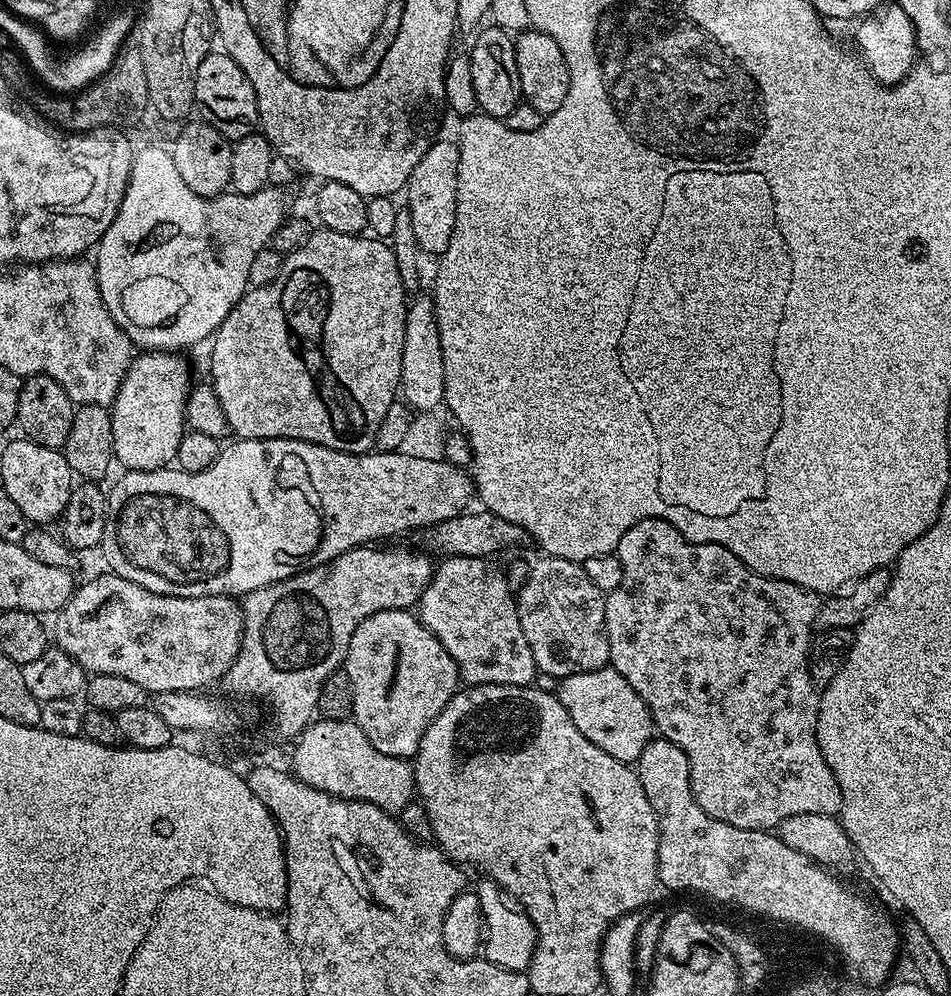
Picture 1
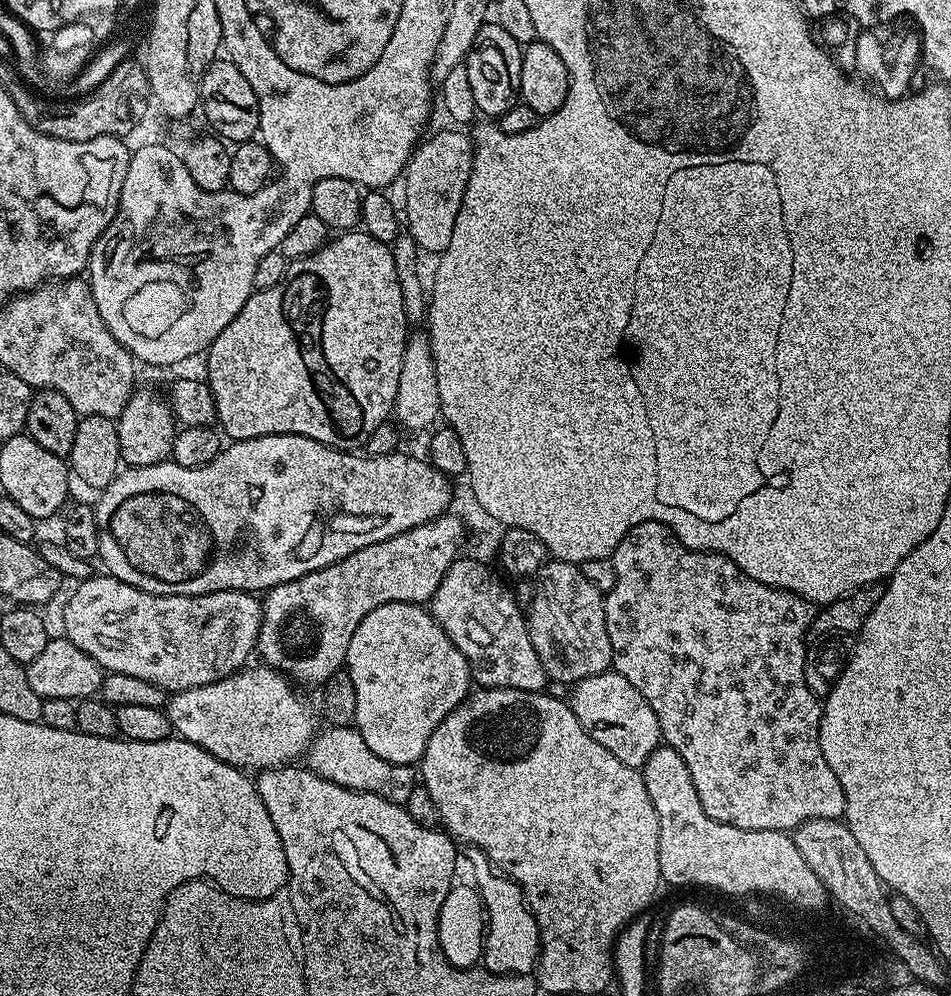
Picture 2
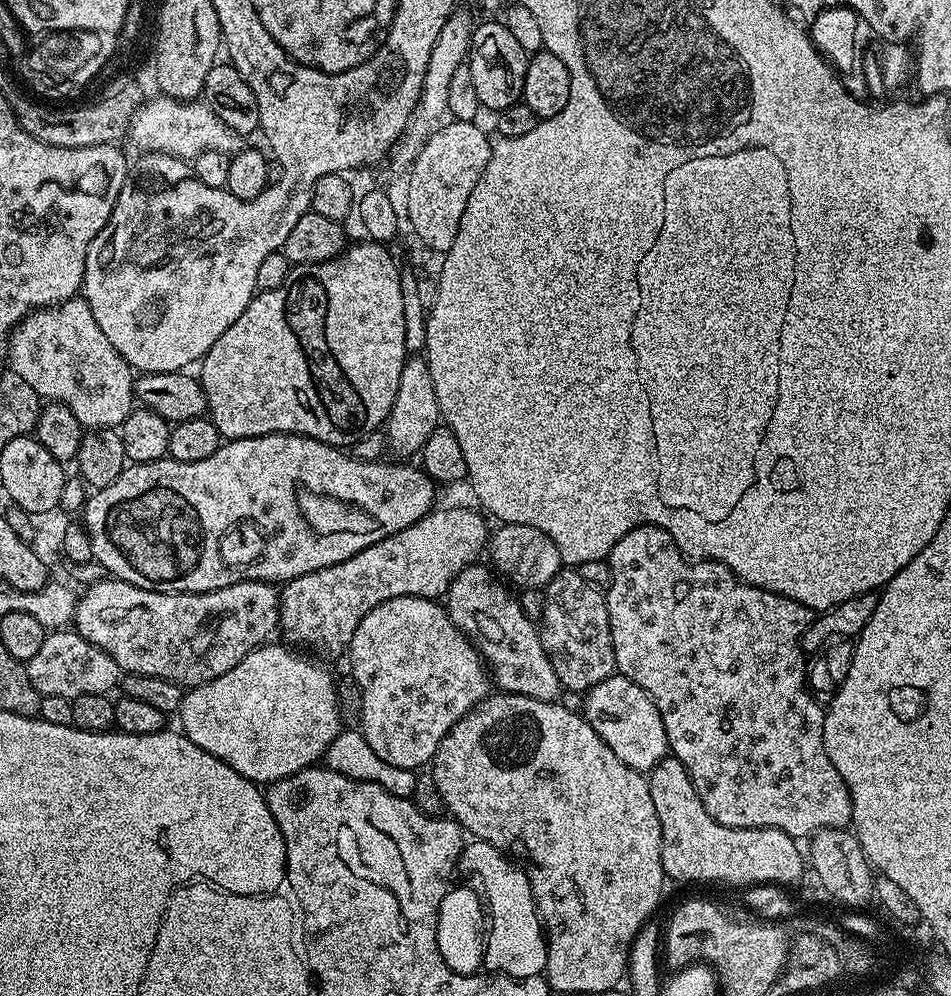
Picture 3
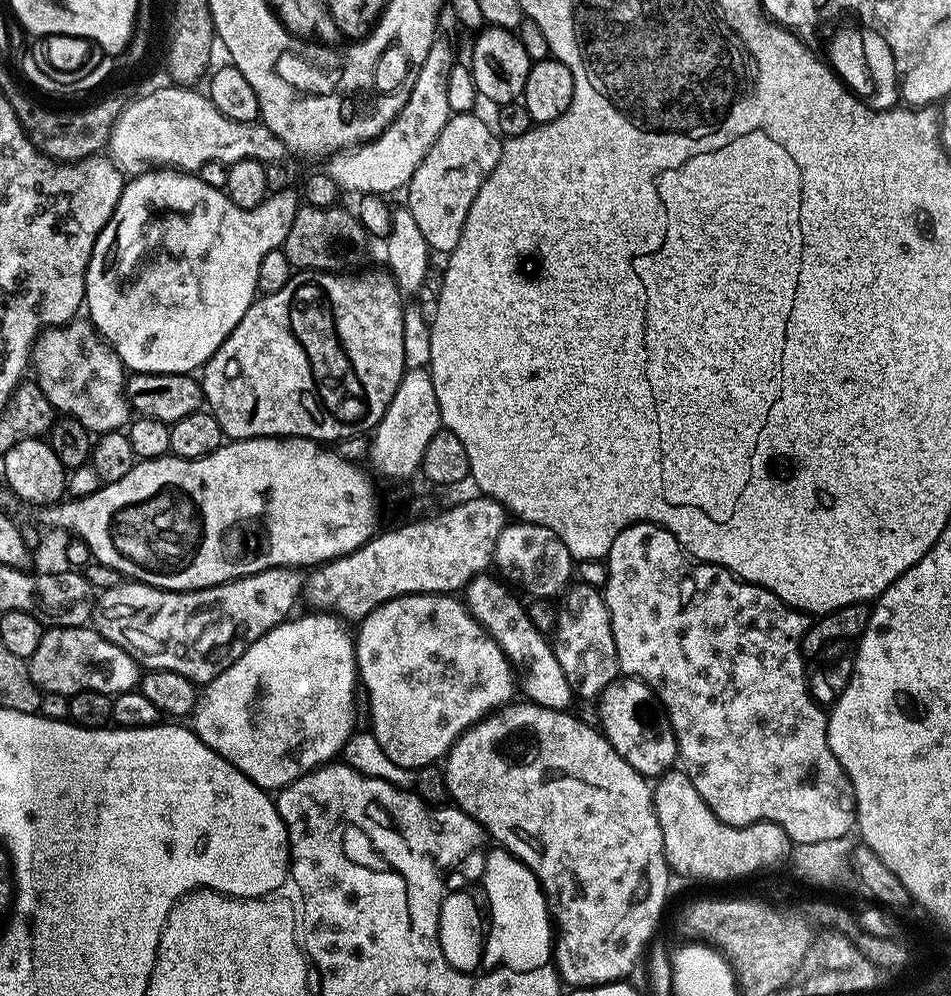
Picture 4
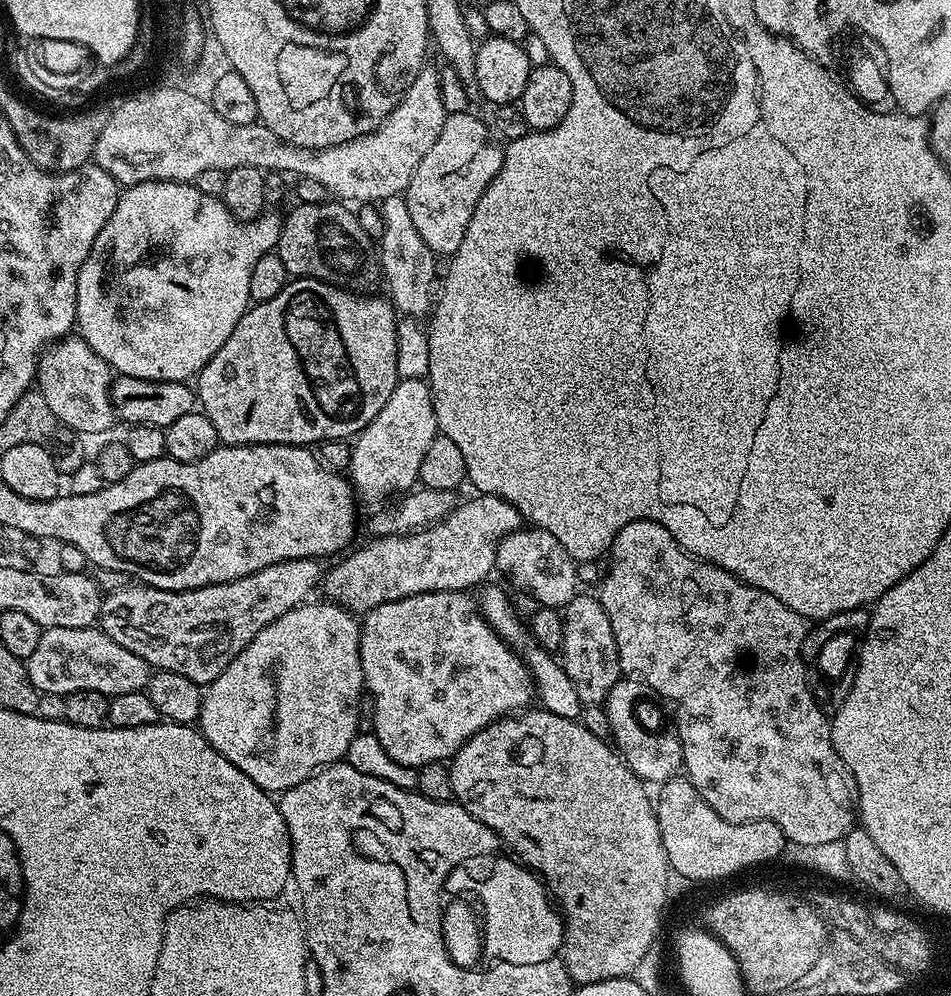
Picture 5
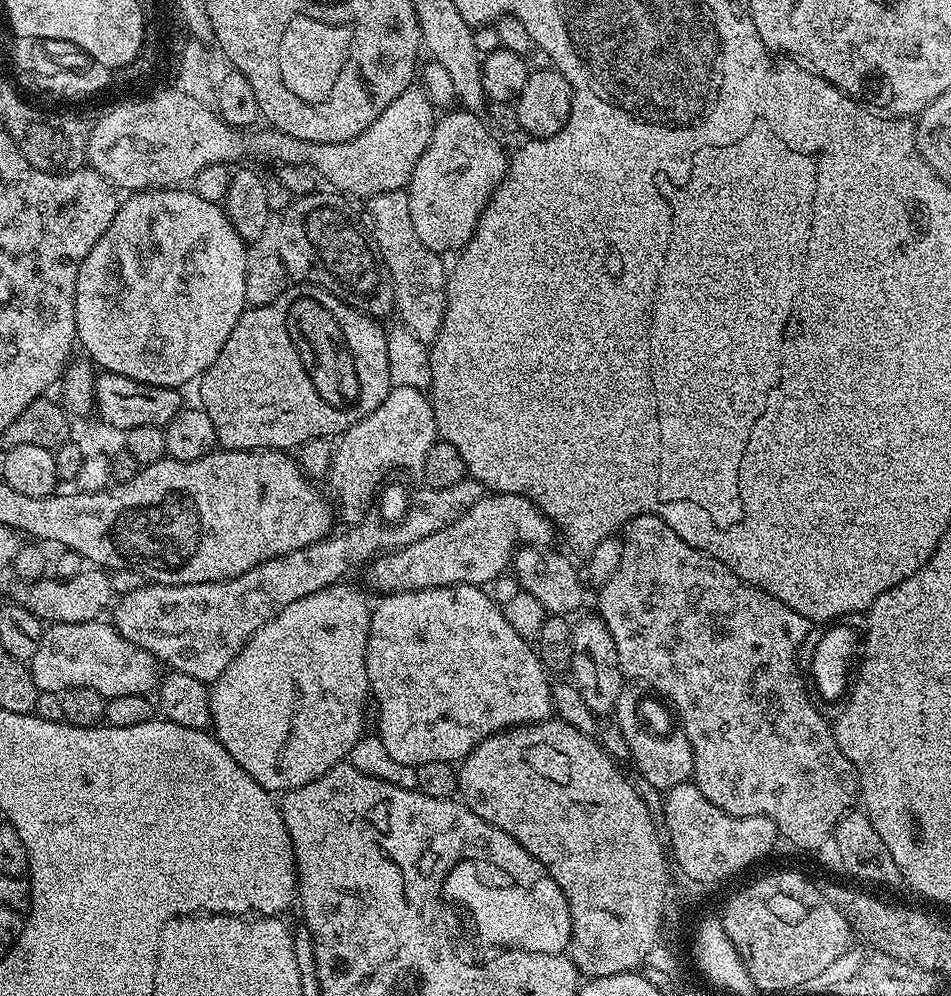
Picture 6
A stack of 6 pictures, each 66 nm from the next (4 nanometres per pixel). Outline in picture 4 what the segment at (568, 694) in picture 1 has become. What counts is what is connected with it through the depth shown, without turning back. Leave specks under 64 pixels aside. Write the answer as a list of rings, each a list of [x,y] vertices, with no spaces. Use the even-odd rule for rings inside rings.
[[[617,678],[612,681],[606,690],[598,697],[596,712],[600,715],[599,731],[604,733],[605,738],[638,770],[643,776],[659,778],[669,771],[677,763],[678,753],[676,750],[676,739],[671,728],[663,723],[655,724],[652,720],[644,717],[644,708],[648,703],[653,703],[654,693],[648,685],[640,680],[631,678]]]

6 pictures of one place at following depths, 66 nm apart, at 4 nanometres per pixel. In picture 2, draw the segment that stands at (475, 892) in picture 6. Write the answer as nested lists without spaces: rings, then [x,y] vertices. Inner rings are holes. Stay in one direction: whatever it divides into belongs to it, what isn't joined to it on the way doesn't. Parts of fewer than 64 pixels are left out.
[[[477,848],[465,849],[466,860],[472,870],[472,880],[477,886],[482,887],[488,900],[494,900],[494,924],[504,924],[504,969],[501,975],[527,975],[539,963],[540,954],[540,929],[533,916],[528,916],[520,902],[524,899],[520,885],[500,873],[493,866],[484,851]]]

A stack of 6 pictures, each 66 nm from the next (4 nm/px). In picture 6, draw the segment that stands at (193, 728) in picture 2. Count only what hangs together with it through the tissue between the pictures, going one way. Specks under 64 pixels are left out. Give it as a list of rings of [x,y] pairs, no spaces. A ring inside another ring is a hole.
[[[348,583],[333,584],[314,594],[306,594],[306,598],[298,598],[290,602],[286,610],[279,612],[273,620],[266,622],[266,626],[262,626],[252,635],[250,642],[246,642],[246,646],[234,658],[234,662],[230,662],[230,666],[226,666],[224,673],[211,685],[212,723],[210,728],[216,741],[226,746],[230,758],[234,758],[234,762],[238,762],[238,766],[242,766],[242,770],[246,770],[246,774],[250,774],[250,778],[258,782],[258,786],[262,786],[273,794],[283,794],[295,788],[301,788],[324,776],[335,764],[347,761],[354,742],[358,742],[361,736],[365,735],[364,707],[370,700],[366,674],[366,646],[372,622],[372,608],[370,600],[368,604],[367,598],[354,585]]]

